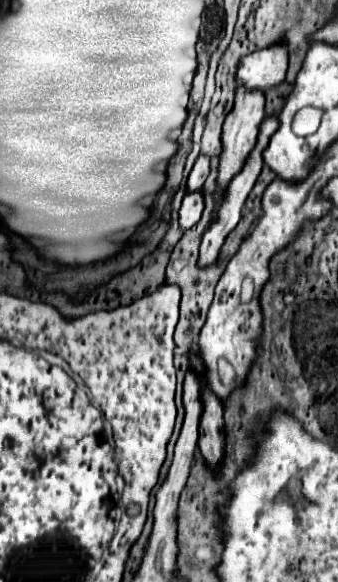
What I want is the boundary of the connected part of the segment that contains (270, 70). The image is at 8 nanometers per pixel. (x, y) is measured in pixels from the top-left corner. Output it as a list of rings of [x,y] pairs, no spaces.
[[[275,44],[241,58],[235,72],[237,86],[245,90],[267,90],[285,82],[287,72],[287,46]]]

